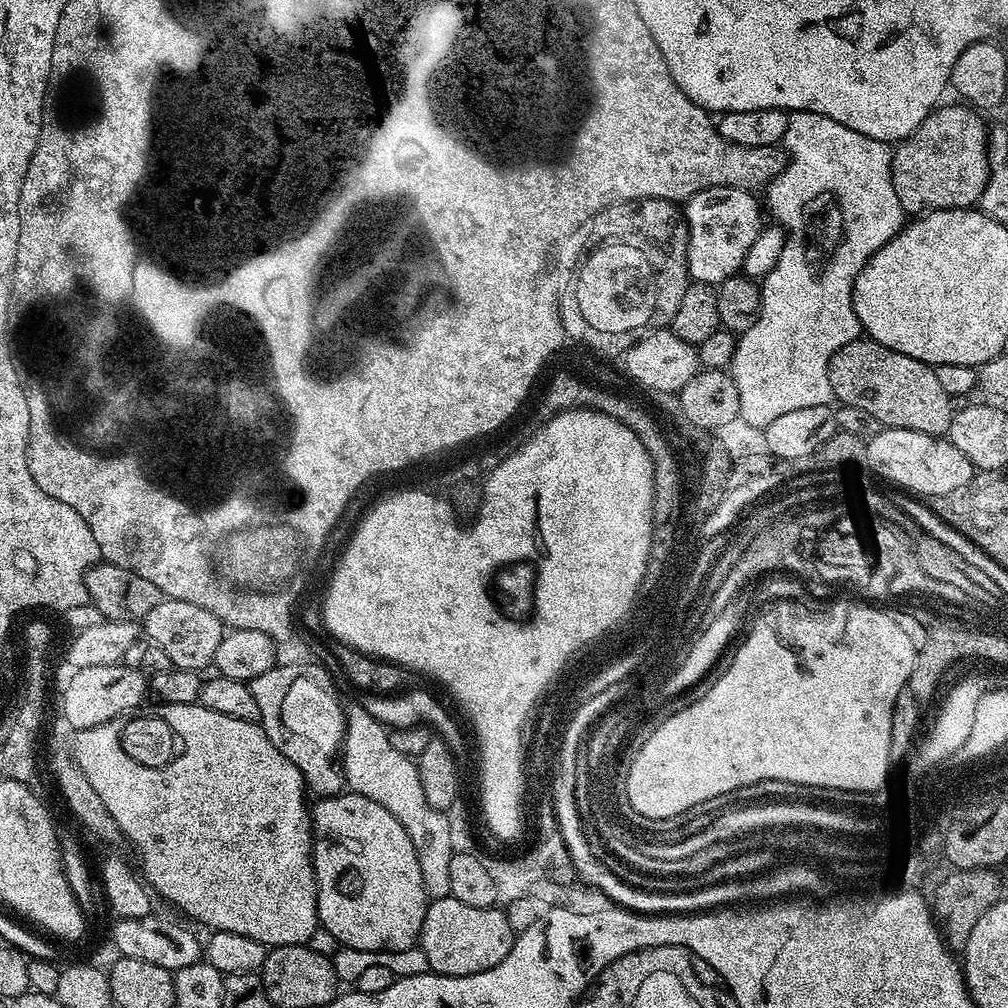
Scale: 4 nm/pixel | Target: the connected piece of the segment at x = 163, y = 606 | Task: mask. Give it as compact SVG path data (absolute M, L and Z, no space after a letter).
M167 598L161 599L160 604L154 606L154 610L150 610L150 614L142 621L143 635L162 648L163 653L170 658L173 668L204 670L207 664L209 667L216 659L216 651L225 631L224 623L210 614L210 610L202 610L202 606L193 606L191 602Z

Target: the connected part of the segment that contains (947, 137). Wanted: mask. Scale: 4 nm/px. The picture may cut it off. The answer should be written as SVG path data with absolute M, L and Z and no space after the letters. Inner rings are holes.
M955 102L956 104L945 103L943 106L933 108L931 114L918 126L918 130L911 132L905 140L899 141L895 145L892 153L892 181L894 182L894 194L898 194L898 202L903 206L905 213L923 214L933 212L939 208L970 208L979 205L982 194L988 185L988 133L989 129L984 128L984 120L977 109L964 102Z

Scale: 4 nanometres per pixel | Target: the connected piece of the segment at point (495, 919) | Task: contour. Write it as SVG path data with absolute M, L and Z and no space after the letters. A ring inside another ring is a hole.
M449 894L429 903L418 948L424 951L425 965L439 976L469 976L498 966L510 954L513 939L510 922L499 907L466 906L466 902L458 902Z

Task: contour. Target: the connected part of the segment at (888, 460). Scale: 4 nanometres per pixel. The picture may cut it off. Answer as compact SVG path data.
M881 427L877 436L866 442L866 464L897 489L907 490L920 498L931 498L958 491L970 483L974 469L970 458L946 438L914 430Z

